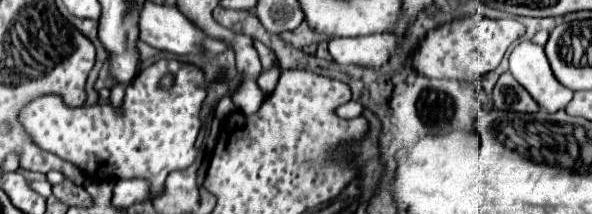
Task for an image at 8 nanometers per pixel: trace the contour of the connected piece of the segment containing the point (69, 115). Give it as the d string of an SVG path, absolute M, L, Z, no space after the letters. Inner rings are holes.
M158 60L156 64L140 70L138 76L128 84L124 98L124 114L116 114L110 104L94 104L88 108L68 108L62 96L44 94L30 100L18 114L22 128L30 134L30 138L46 152L60 156L62 160L70 160L78 164L88 178L106 180L106 178L148 178L152 182L152 196L162 190L162 184L168 172L192 166L198 158L199 150L194 148L196 132L200 130L200 110L206 98L204 90L204 74L192 66L178 60ZM164 74L174 74L176 82L170 90L160 88L160 78Z

